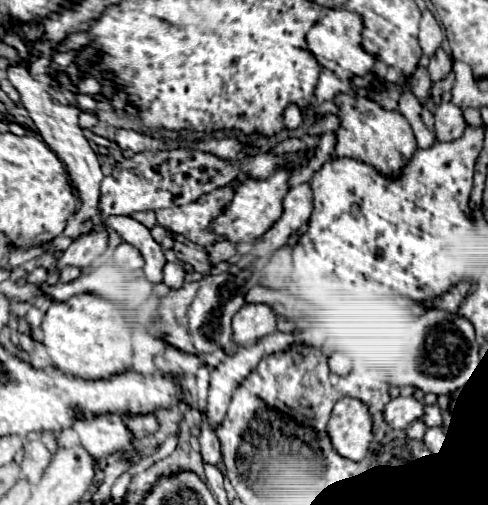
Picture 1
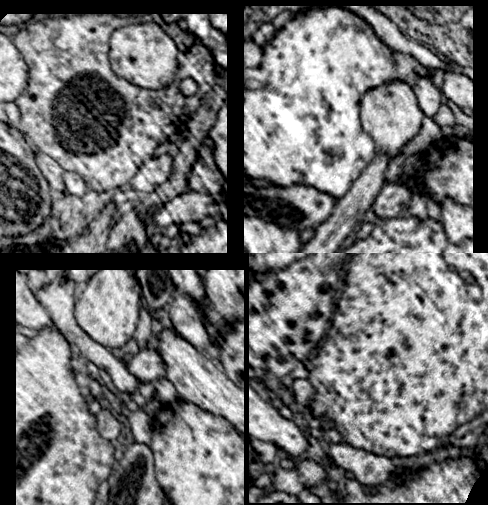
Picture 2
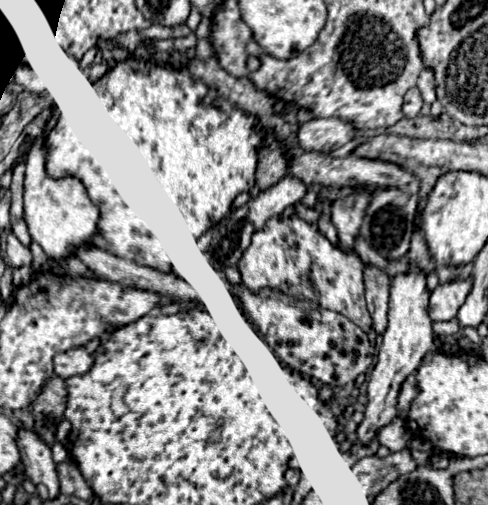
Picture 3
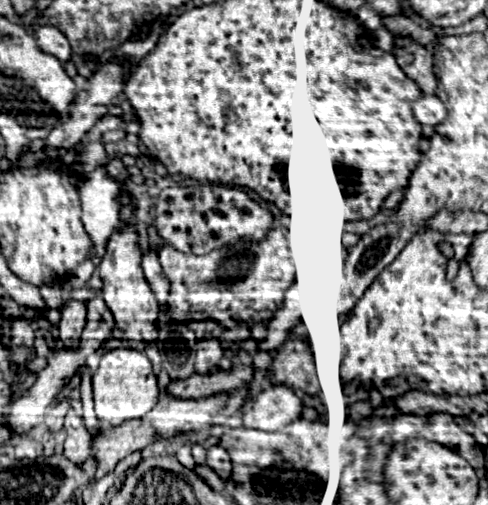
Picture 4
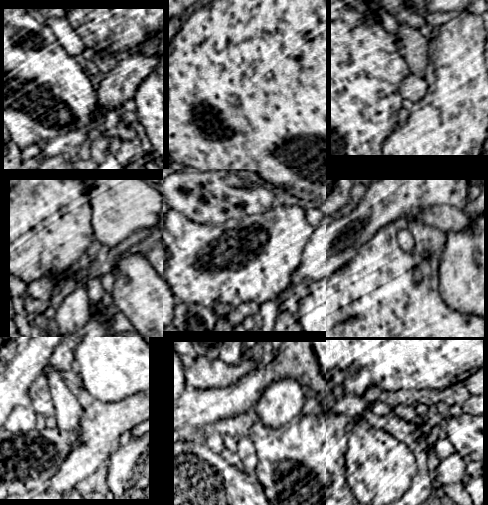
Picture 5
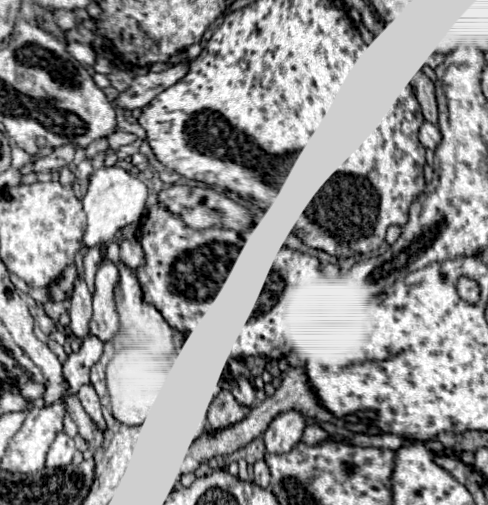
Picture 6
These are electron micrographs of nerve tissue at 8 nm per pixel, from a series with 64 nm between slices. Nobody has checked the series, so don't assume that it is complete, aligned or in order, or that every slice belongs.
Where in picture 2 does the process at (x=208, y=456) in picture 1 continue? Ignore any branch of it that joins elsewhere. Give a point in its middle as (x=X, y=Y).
(x=75, y=184)

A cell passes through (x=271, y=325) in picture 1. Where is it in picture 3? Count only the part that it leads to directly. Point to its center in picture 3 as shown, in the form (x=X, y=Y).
(x=325, y=133)

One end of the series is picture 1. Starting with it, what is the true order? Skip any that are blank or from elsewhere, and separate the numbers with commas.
1, 2, 3, 4, 5, 6

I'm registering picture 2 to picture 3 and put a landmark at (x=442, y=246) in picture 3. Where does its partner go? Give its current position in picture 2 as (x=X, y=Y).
(x=127, y=321)

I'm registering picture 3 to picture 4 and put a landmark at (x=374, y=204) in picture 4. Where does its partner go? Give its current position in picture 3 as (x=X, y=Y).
(x=189, y=311)

